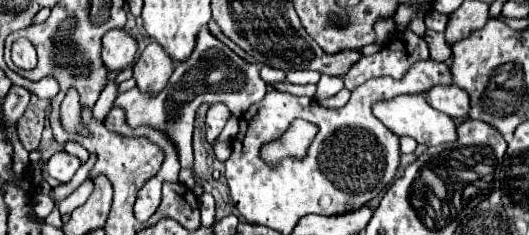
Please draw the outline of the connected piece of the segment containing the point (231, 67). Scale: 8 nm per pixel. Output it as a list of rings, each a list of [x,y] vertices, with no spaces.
[[[202,26],[198,32],[198,48],[194,54],[176,66],[166,88],[158,96],[146,96],[138,88],[132,88],[124,94],[118,94],[114,100],[114,108],[122,108],[126,112],[126,124],[130,128],[148,126],[166,134],[166,138],[176,146],[178,160],[182,168],[194,170],[192,156],[192,130],[194,130],[194,114],[202,102],[226,102],[234,116],[242,116],[252,104],[260,102],[266,94],[266,84],[258,74],[258,64],[250,64],[232,52],[226,44],[222,44],[208,26]]]

